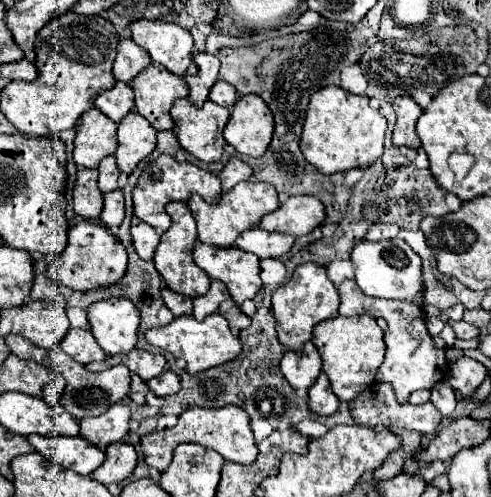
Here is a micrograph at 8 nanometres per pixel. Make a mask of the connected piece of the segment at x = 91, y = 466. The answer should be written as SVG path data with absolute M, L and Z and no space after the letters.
M27 436L29 444L47 460L89 476L105 460L105 454L81 436Z

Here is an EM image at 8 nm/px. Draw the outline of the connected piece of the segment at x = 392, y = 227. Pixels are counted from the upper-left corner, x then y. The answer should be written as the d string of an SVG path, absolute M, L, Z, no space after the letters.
M377 222L369 228L367 236L369 240L383 240L383 238L395 238L399 232L399 226L397 224L385 224L385 222Z

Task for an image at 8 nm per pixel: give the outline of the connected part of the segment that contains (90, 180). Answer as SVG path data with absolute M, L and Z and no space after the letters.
M79 170L75 190L73 190L73 206L75 212L83 218L99 218L103 210L103 194L97 186L99 172L97 170Z

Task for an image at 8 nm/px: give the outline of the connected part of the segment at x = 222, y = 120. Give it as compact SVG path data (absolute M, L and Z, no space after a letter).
M179 98L175 100L173 108L171 108L171 118L175 122L175 136L181 144L181 148L185 148L187 152L191 152L193 156L197 156L203 162L217 162L221 160L223 154L223 146L225 146L225 138L223 138L223 128L229 120L229 110L207 100L201 108L193 106L187 98Z

